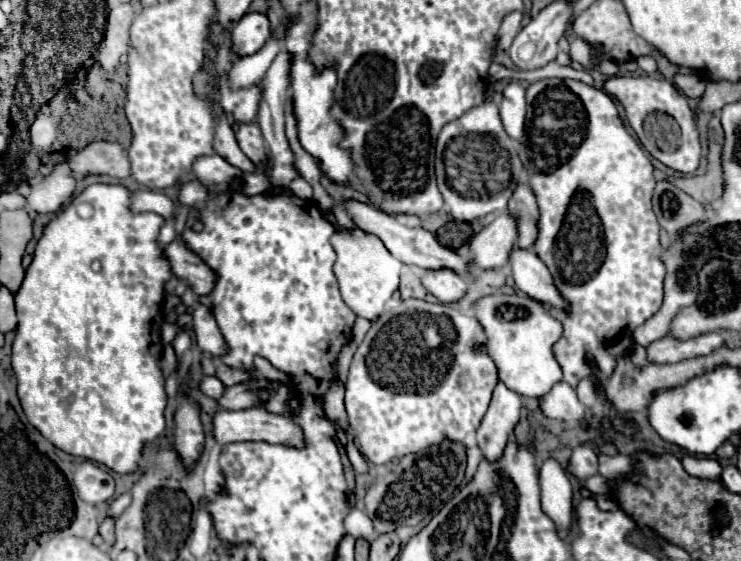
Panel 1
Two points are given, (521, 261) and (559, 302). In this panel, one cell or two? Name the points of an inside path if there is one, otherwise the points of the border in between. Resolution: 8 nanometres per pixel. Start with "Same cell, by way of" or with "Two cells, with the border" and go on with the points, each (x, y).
Same cell, by way of (534, 287)

